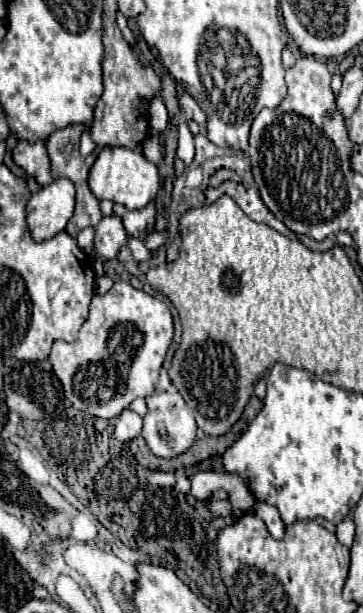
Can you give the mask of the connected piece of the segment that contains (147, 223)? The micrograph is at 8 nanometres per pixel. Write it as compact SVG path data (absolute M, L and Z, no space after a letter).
M151 201L147 207L143 207L141 211L129 211L121 205L113 207L113 215L117 215L129 237L137 237L143 239L153 231L153 223L155 223L155 203Z

